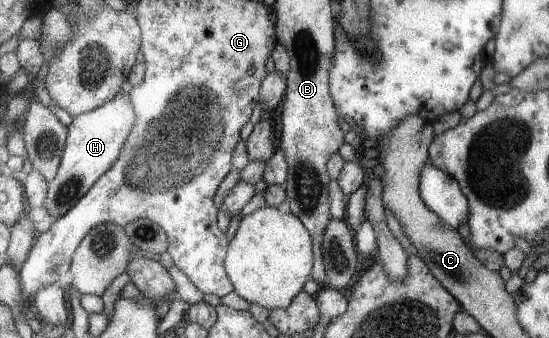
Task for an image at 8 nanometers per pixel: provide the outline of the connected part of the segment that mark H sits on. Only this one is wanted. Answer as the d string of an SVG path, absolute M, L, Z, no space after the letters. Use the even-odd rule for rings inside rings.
M119 93L101 106L72 117L57 174L47 183L42 204L47 214L55 219L65 215L94 186L94 182L118 159L134 120L134 107L127 93Z

